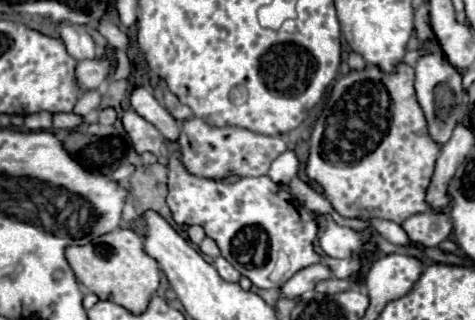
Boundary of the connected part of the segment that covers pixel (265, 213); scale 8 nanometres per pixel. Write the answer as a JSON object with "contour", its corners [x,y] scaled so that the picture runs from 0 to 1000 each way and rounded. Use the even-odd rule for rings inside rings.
{"contour":[[[362,475],[354,488],[354,644],[362,656],[362,681],[371,700],[392,700],[392,706],[425,706],[434,738],[446,744],[467,800],[518,869],[526,869],[526,881],[543,900],[581,900],[589,888],[598,888],[611,863],[619,863],[627,844],[669,825],[678,819],[678,800],[665,788],[661,775],[661,750],[669,744],[669,700],[665,700],[665,675],[657,656],[640,650],[615,606],[606,581],[589,581],[577,575],[564,550],[547,550],[547,556],[505,556],[501,569],[455,569],[455,563],[434,563],[434,556],[417,556],[392,538],[392,525],[379,506],[379,475]],[[585,794],[602,800],[606,819],[606,844],[589,863],[589,875],[568,875],[568,856],[581,844],[581,813]]]}

